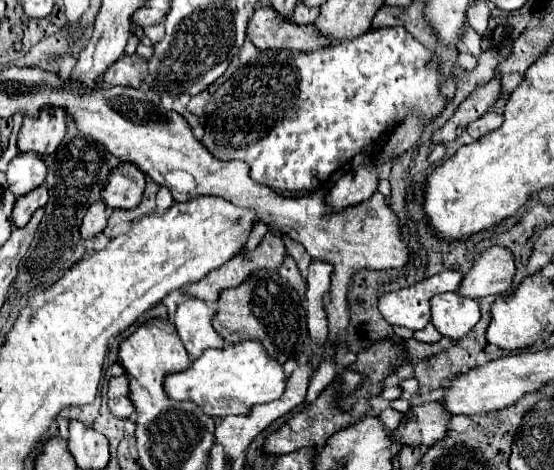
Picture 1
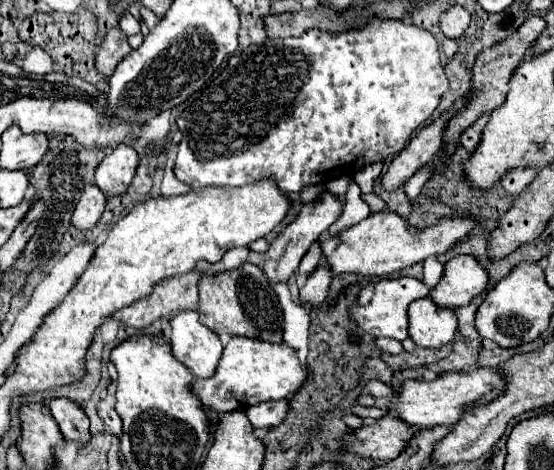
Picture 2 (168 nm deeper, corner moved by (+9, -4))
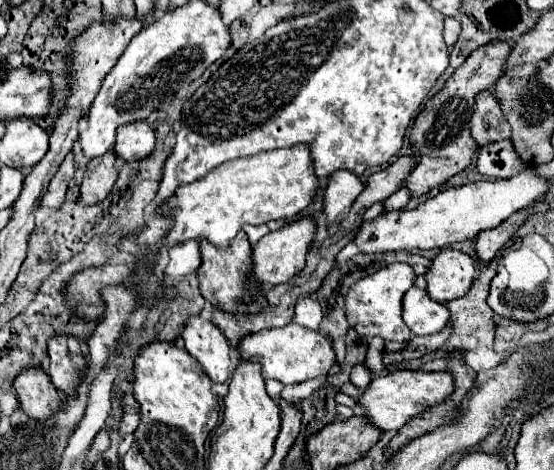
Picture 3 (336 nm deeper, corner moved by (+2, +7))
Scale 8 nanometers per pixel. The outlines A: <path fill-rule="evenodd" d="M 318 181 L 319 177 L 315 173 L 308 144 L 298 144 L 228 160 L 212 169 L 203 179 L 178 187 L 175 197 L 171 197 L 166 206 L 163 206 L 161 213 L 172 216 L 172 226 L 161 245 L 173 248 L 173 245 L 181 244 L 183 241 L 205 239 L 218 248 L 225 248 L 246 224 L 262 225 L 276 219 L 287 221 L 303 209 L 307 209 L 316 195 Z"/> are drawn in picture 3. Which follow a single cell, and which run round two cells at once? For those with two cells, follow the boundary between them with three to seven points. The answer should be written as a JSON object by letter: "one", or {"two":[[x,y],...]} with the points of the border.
{"A":"one"}

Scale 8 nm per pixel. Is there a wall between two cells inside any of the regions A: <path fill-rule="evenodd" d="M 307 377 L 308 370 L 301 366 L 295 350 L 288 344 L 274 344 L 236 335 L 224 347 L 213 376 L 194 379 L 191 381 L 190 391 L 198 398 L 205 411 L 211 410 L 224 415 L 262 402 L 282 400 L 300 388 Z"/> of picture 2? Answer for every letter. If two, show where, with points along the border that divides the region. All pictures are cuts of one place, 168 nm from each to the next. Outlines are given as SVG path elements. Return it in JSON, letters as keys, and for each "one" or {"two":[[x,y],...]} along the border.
{"A":"one"}

